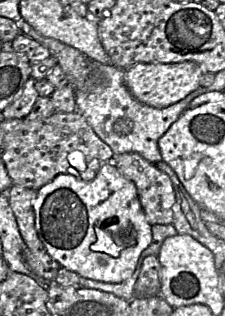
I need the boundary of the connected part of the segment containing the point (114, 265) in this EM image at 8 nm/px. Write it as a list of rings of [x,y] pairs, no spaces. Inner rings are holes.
[[[113,161],[104,163],[90,181],[69,174],[57,175],[37,191],[33,208],[36,232],[45,251],[61,267],[81,278],[106,283],[128,279],[135,271],[141,253],[152,242],[152,225],[147,221],[137,188],[119,172]],[[95,227],[101,227],[119,245],[123,245],[122,235],[130,230],[136,231],[137,239],[118,257],[112,257],[91,250],[90,245],[96,240]]]

